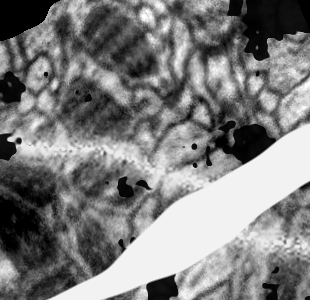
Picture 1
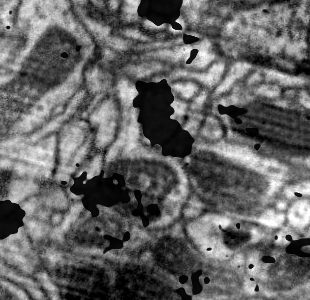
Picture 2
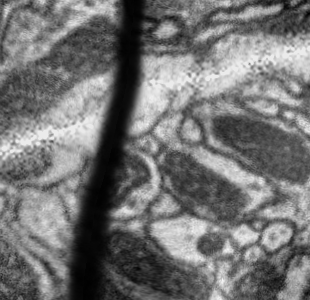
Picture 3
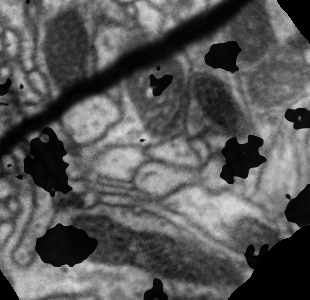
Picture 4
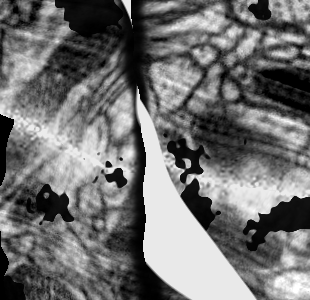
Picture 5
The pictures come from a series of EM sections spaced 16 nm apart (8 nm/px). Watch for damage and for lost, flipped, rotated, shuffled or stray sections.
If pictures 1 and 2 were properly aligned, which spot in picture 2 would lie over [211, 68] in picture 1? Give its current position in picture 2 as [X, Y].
[209, 58]

